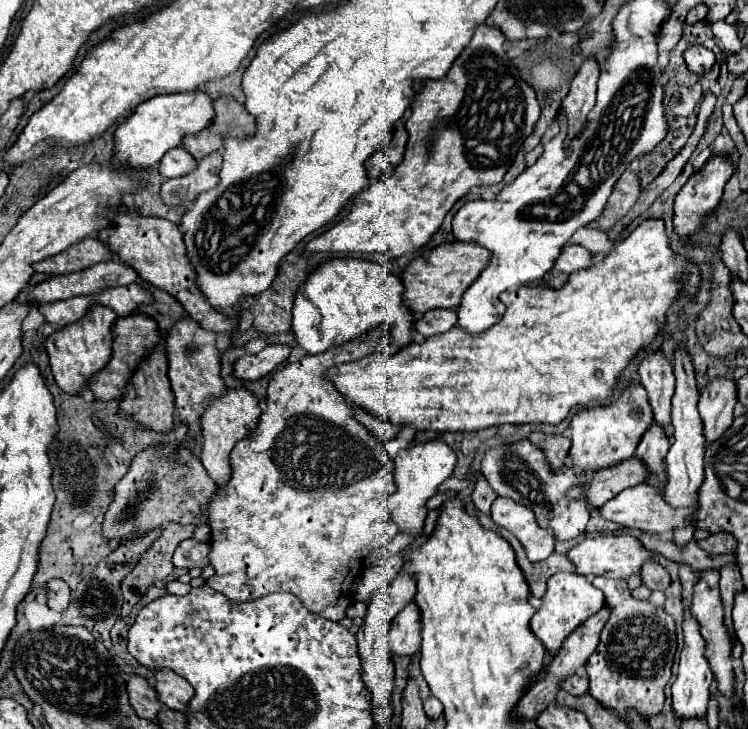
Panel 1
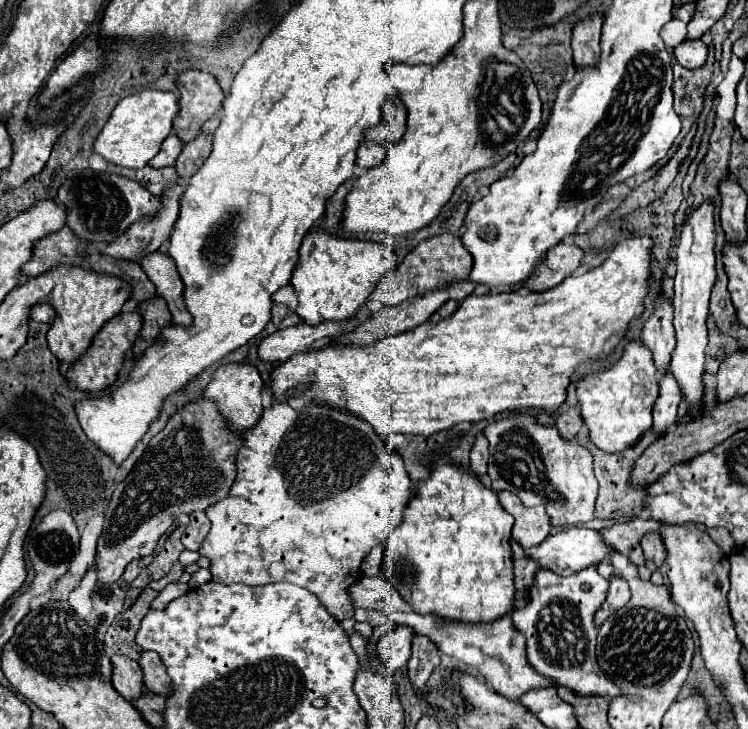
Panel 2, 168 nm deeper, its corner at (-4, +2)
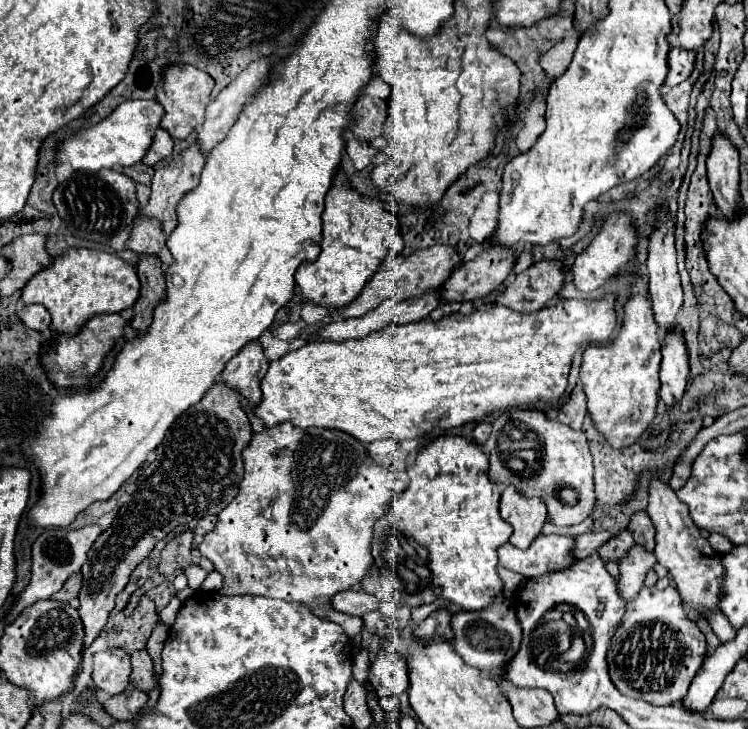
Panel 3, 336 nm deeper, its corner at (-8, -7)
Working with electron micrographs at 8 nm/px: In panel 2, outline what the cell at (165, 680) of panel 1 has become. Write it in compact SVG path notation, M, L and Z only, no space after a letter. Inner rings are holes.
M141 651L139 665L143 669L143 685L147 691L153 691L157 695L167 695L171 691L169 675L165 673L165 667L157 653Z

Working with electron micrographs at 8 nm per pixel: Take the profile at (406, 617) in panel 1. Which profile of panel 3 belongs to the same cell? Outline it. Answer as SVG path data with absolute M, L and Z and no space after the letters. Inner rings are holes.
M379 652L371 664L369 680L375 686L379 698L401 696L409 688L409 666L405 656Z

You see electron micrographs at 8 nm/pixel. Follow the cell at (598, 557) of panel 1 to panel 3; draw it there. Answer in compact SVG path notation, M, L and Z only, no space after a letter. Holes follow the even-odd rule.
M541 536L529 550L517 550L507 544L499 550L499 564L523 574L525 578L537 578L541 574L563 572L571 568L577 558L573 556L575 538L573 536Z

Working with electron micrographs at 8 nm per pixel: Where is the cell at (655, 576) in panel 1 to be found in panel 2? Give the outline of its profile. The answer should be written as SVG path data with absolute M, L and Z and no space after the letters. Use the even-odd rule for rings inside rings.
M647 533L645 537L641 537L641 547L643 547L643 553L645 553L647 561L655 561L657 567L663 565L665 547L663 547L663 541L661 541L659 533Z

